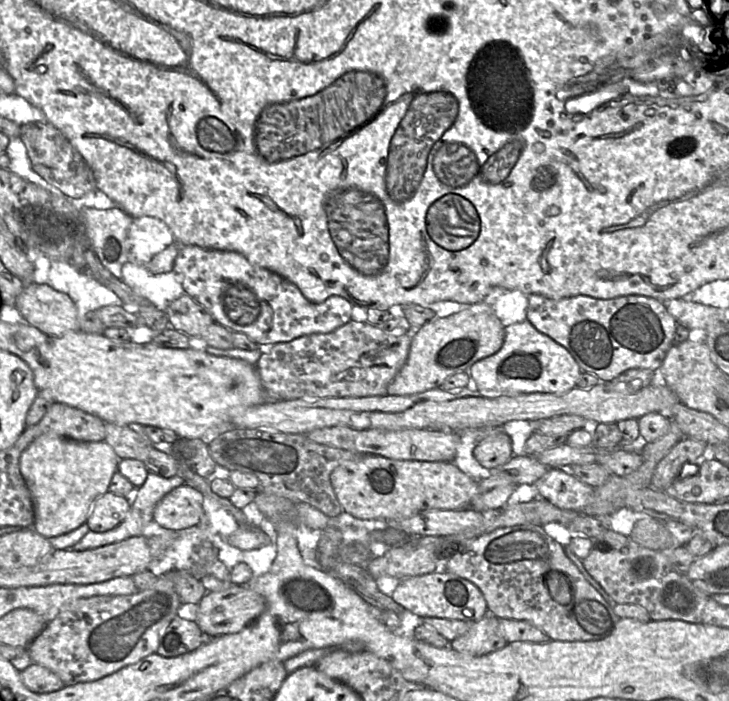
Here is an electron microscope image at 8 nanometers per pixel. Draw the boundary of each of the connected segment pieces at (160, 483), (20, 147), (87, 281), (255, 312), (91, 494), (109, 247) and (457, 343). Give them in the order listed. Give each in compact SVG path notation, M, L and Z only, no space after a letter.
M148 472L145 482L131 497L131 507L126 518L116 527L105 532L89 530L71 549L87 550L142 535L151 529L153 511L157 503L172 489L185 483L179 474L165 478Z
M19 137L9 139L10 141L5 151L10 159L10 164L8 167L9 171L52 193L61 192L55 186L49 184L32 169L31 162L23 141Z
M51 261L47 284L69 295L77 308L78 318L88 311L98 310L104 306L123 305L123 301L115 292L67 261Z
M183 245L173 271L181 275L185 293L205 307L214 322L244 333L262 349L304 335L330 333L351 320L352 304L345 298L331 296L322 303L310 302L294 283L251 264L238 252Z
M43 434L21 453L19 468L34 505L33 529L51 538L68 533L87 522L94 502L109 491L119 458L105 441L86 442Z
M82 208L85 221L85 240L111 274L122 278L122 266L134 262L128 230L133 217L119 208Z
M478 302L447 317L436 317L412 333L405 364L387 387L387 395L413 395L439 388L451 375L469 371L480 359L496 353L503 345L505 327L491 305Z

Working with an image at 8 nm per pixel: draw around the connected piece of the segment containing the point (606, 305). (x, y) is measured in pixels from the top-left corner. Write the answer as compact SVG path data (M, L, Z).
M540 294L528 295L527 320L540 332L564 346L583 372L595 375L600 382L612 382L629 369L656 371L673 344L677 328L676 318L667 309L667 303L642 295L626 295L612 299L599 299L576 295L551 299Z

